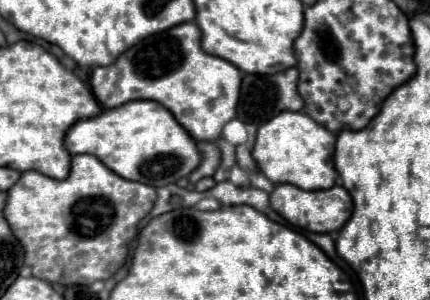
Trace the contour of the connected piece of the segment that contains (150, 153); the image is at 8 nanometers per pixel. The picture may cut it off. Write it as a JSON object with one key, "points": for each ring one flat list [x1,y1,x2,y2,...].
{"points":[[134,100,74,122,64,136,64,146,72,156,92,154,114,174,154,188,186,178,200,164,196,142,166,108,152,100]]}

